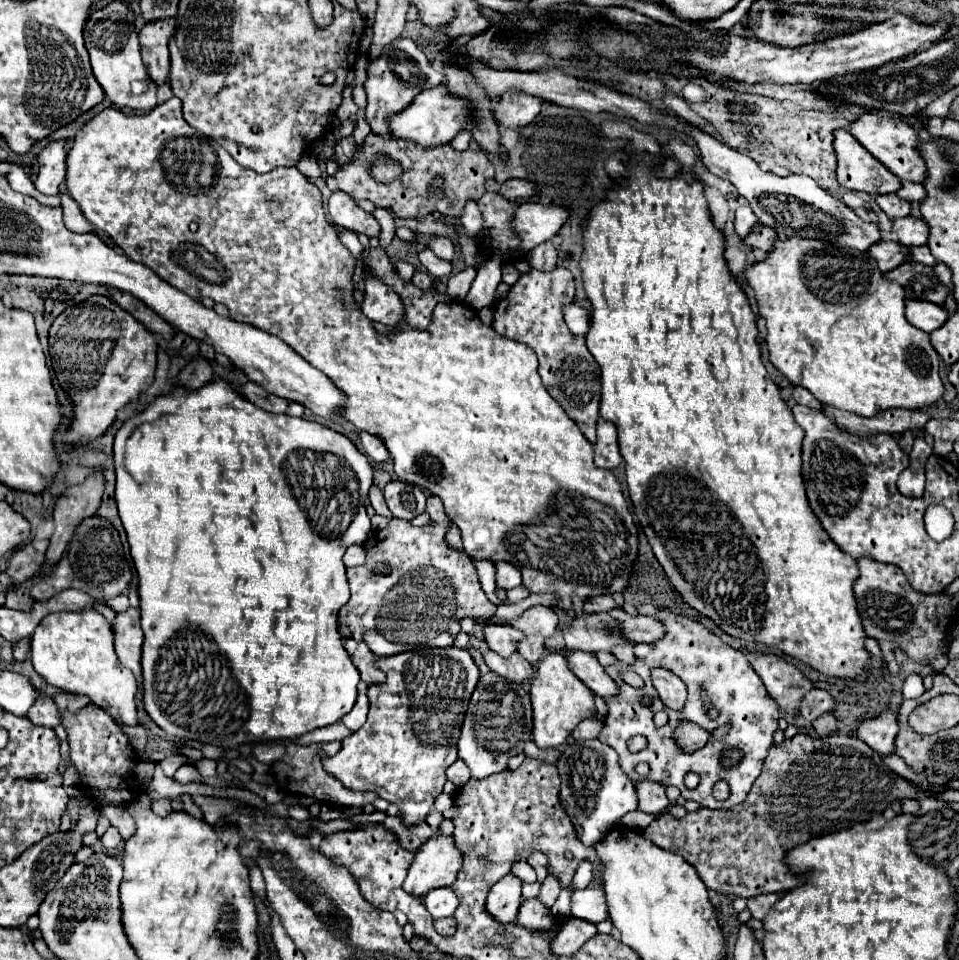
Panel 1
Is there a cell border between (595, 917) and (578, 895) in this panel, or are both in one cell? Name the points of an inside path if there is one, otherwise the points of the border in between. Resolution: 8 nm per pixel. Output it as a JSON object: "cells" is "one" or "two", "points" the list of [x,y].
{"cells":"one","points":[[585,906]]}

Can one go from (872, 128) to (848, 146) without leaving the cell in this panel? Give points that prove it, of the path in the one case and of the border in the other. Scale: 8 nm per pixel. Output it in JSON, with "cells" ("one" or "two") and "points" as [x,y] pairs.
{"cells":"two","points":[[848,129],[861,146],[864,146],[881,164],[884,164],[902,181]]}

